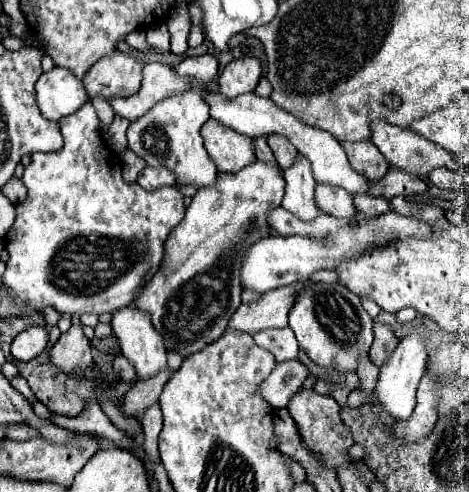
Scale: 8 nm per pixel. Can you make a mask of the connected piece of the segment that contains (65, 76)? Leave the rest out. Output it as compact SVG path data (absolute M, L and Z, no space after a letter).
M54 66L50 72L44 72L36 82L36 102L40 106L42 116L48 120L60 120L68 114L74 114L78 108L86 104L86 100L88 100L88 94L82 80L78 80L68 68Z

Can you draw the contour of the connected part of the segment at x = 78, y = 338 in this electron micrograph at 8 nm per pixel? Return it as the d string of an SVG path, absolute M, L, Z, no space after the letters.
M76 320L66 334L58 338L58 342L50 348L50 364L64 372L70 374L76 368L88 368L92 366L92 354L90 354L90 342L82 334L82 324Z

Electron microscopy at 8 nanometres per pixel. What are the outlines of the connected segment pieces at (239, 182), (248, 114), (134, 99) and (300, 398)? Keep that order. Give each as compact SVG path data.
M248 164L236 174L218 174L218 180L212 188L198 190L186 208L186 216L182 222L170 232L164 246L164 262L156 276L144 284L142 292L134 298L132 306L150 314L152 326L164 338L166 350L178 352L182 358L200 352L206 344L218 340L228 328L228 320L240 306L240 266L244 260L244 252L254 242L272 236L272 228L268 226L268 212L278 208L284 196L284 178L282 170L272 164Z
M204 88L204 100L210 106L210 118L218 120L220 124L224 124L224 126L228 126L228 128L232 128L232 130L236 130L244 136L250 136L250 138L270 136L270 134L286 136L298 148L298 152L310 160L316 182L340 186L352 196L370 192L370 180L364 174L352 170L344 148L340 146L340 142L330 132L324 132L324 130L318 130L318 128L312 128L312 126L300 122L290 112L278 108L270 98L260 98L256 94L242 94L238 98L226 98L220 92Z
M150 62L144 68L144 80L142 80L142 88L138 94L130 96L126 102L120 102L118 98L118 108L112 106L116 116L126 118L128 122L138 120L140 116L144 116L156 102L182 94L192 86L192 78L190 76L178 76L170 66L160 64L160 62Z
M300 390L290 400L288 412L296 422L304 448L308 448L314 456L320 456L322 464L326 468L338 470L352 460L348 456L348 450L352 448L354 440L352 440L352 434L348 432L348 428L344 428L344 424L340 420L340 406L336 404L336 400L332 400L332 396L320 396L314 390Z

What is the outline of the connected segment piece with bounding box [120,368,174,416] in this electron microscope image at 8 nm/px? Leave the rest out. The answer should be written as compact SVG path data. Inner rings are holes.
M166 370L156 374L148 380L138 380L126 394L120 404L122 416L138 416L146 408L150 408L154 402L158 402L158 396L162 392L162 386L168 382L168 378L174 374L174 370Z

